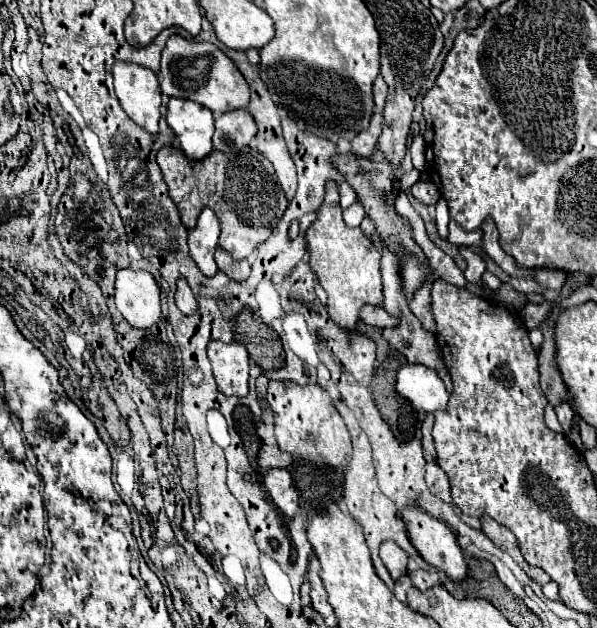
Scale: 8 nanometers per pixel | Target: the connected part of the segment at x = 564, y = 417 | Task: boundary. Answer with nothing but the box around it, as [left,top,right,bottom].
[554,402,574,432]

